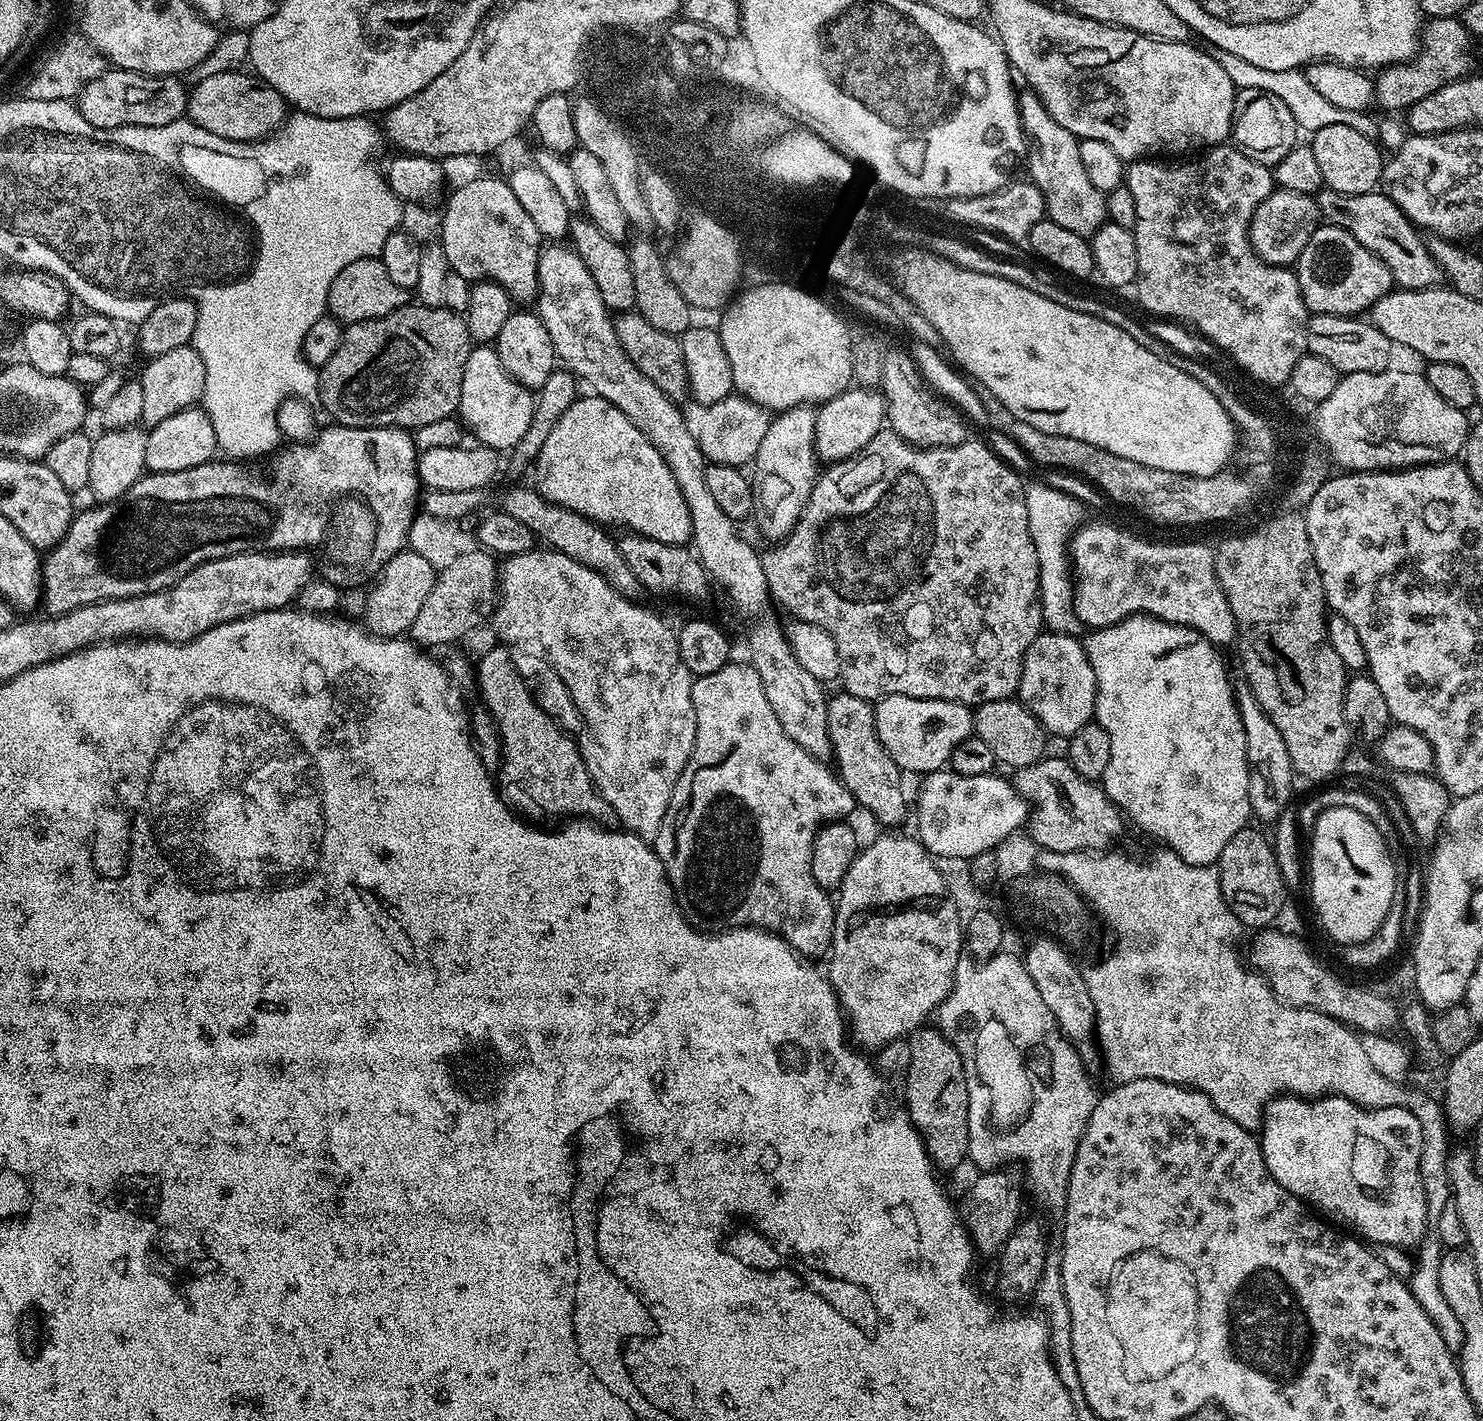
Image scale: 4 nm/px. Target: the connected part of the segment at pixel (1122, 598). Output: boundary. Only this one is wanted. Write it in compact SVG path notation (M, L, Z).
M1096 520L1093 524L1084 522L1073 532L1070 541L1070 572L1074 577L1072 609L1085 629L1109 628L1111 624L1117 624L1128 616L1143 614L1146 616L1156 616L1159 620L1165 620L1171 624L1181 624L1187 628L1198 630L1207 640L1217 646L1225 646L1224 644L1228 643L1228 645L1231 645L1237 639L1236 619L1230 610L1230 602L1222 590L1220 579L1216 576L1216 557L1213 549L1211 547L1207 548L1204 544L1155 544L1152 540L1135 540L1126 529L1119 528L1116 524L1107 524L1104 520Z

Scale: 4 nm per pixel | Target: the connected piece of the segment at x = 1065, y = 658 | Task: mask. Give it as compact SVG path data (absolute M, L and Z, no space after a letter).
M1041 631L1040 635L1030 642L1030 650L1024 655L1022 678L1018 700L1032 712L1045 733L1061 738L1073 736L1082 726L1093 723L1096 715L1096 679L1094 666L1090 666L1090 658L1086 654L1083 643L1075 635L1066 632Z

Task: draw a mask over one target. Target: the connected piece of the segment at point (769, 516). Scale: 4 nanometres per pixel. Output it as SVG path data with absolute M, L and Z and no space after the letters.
M808 410L779 413L769 423L756 459L751 461L750 479L754 493L754 521L768 542L783 541L800 521L800 515L812 497L812 487L818 479L816 459L816 417Z

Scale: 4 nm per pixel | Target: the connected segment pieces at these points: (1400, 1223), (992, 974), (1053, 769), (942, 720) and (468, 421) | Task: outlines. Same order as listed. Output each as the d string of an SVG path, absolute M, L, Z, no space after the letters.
M1280 1094L1269 1100L1264 1108L1264 1119L1259 1128L1258 1139L1264 1161L1268 1167L1268 1174L1277 1180L1290 1195L1297 1196L1298 1199L1304 1201L1305 1205L1311 1206L1317 1213L1323 1214L1333 1225L1343 1226L1345 1229L1351 1230L1357 1237L1363 1238L1372 1246L1387 1246L1408 1250L1419 1245L1420 1241L1423 1240L1426 1229L1430 1224L1430 1214L1428 1218L1430 1197L1423 1193L1422 1178L1419 1174L1420 1146L1419 1143L1414 1142L1414 1121L1412 1115L1406 1109L1369 1108L1355 1104L1354 1101L1348 1100L1344 1096L1321 1096L1312 1099L1291 1094Z
M997 954L983 962L961 962L956 965L956 979L952 981L952 990L948 997L940 1003L938 1009L938 1027L950 1043L956 1046L960 1052L960 1057L964 1063L964 1073L966 1074L966 1086L968 1087L968 1104L984 1104L984 1120L968 1120L968 1154L967 1159L973 1160L980 1170L1000 1170L1005 1166L1016 1166L1012 1164L1024 1164L1028 1171L1026 1176L1026 1188L1036 1195L1036 1200L1044 1208L1056 1214L1063 1213L1066 1202L1068 1201L1068 1179L1072 1173L1072 1163L1076 1157L1076 1148L1080 1144L1082 1134L1090 1122L1090 1114L1094 1110L1098 1099L1098 1092L1092 1089L1092 1080L1084 1073L1085 1065L1078 1059L1077 1053L1071 1047L1048 1048L1048 1040L1057 1039L1058 1032L1054 1014L1046 1010L1046 1002L1042 1002L1042 994L1038 994L1038 986L1030 978L1026 970L1023 959L1012 956Z
M1041 758L1035 764L1019 769L1014 783L1030 805L1026 832L1032 835L1037 849L1087 852L1108 850L1117 843L1115 840L1125 824L1120 809L1099 783L1079 776L1067 759Z
M886 696L875 701L874 711L878 738L904 774L941 771L951 761L956 748L973 735L973 709L953 700Z
M476 346L463 361L462 394L458 416L477 436L481 445L497 450L510 450L530 427L534 407L533 389L522 386L502 366L495 347Z

